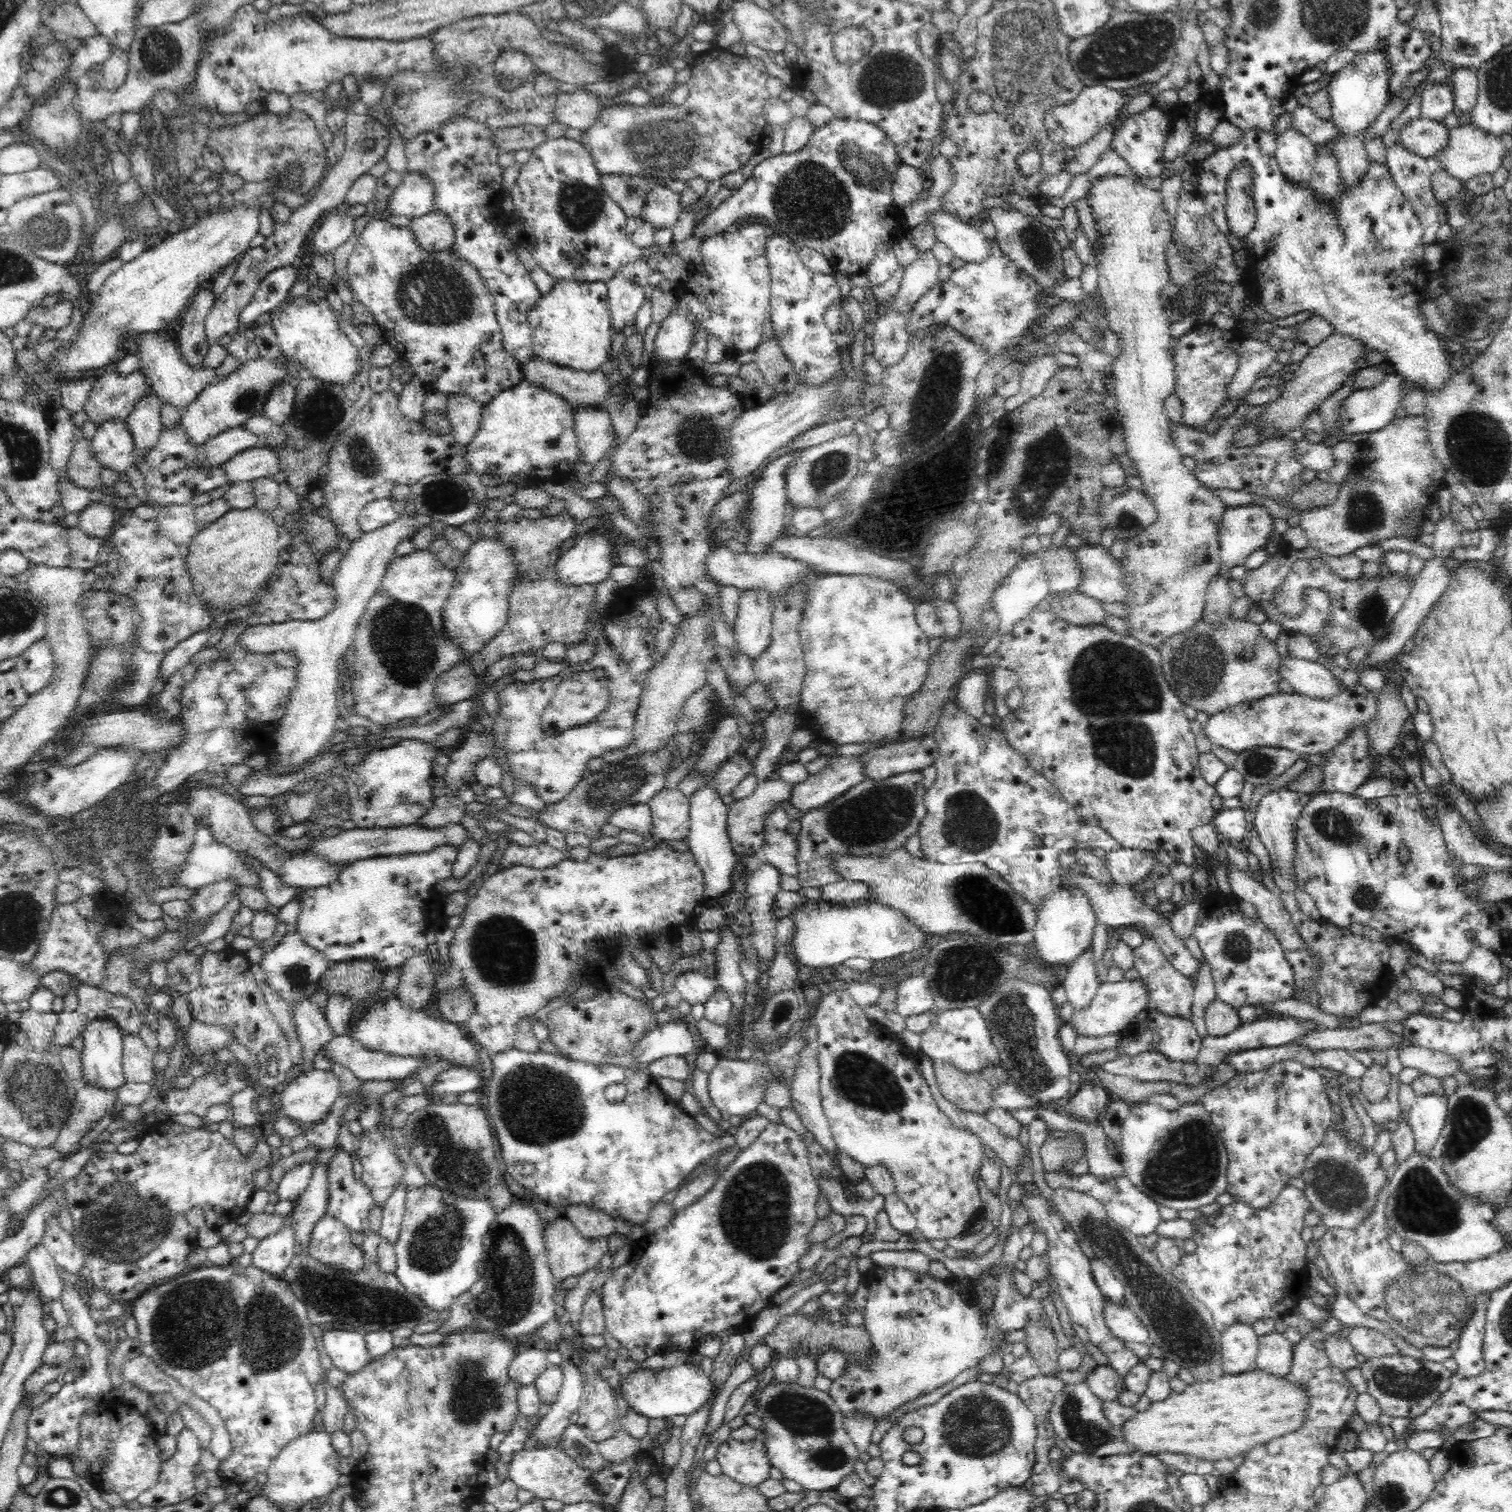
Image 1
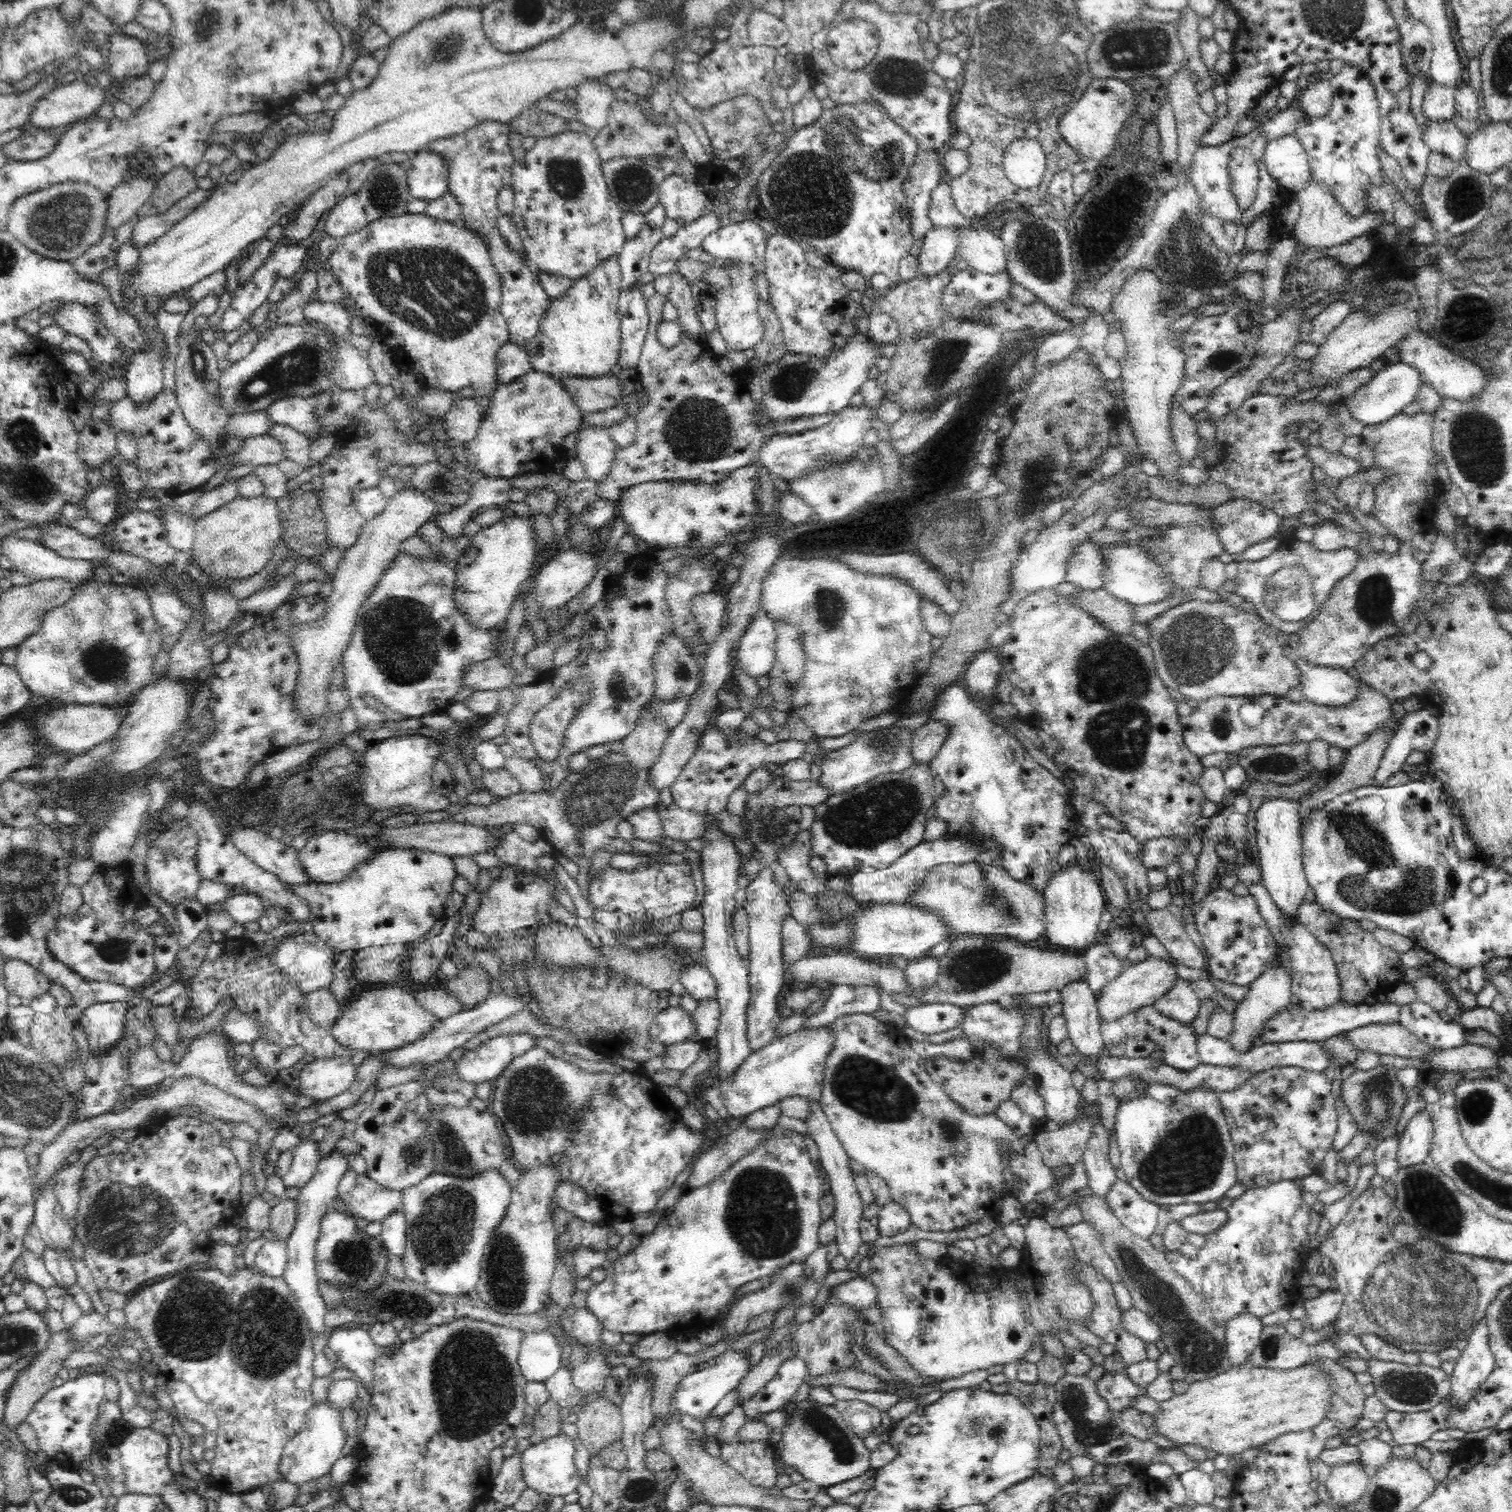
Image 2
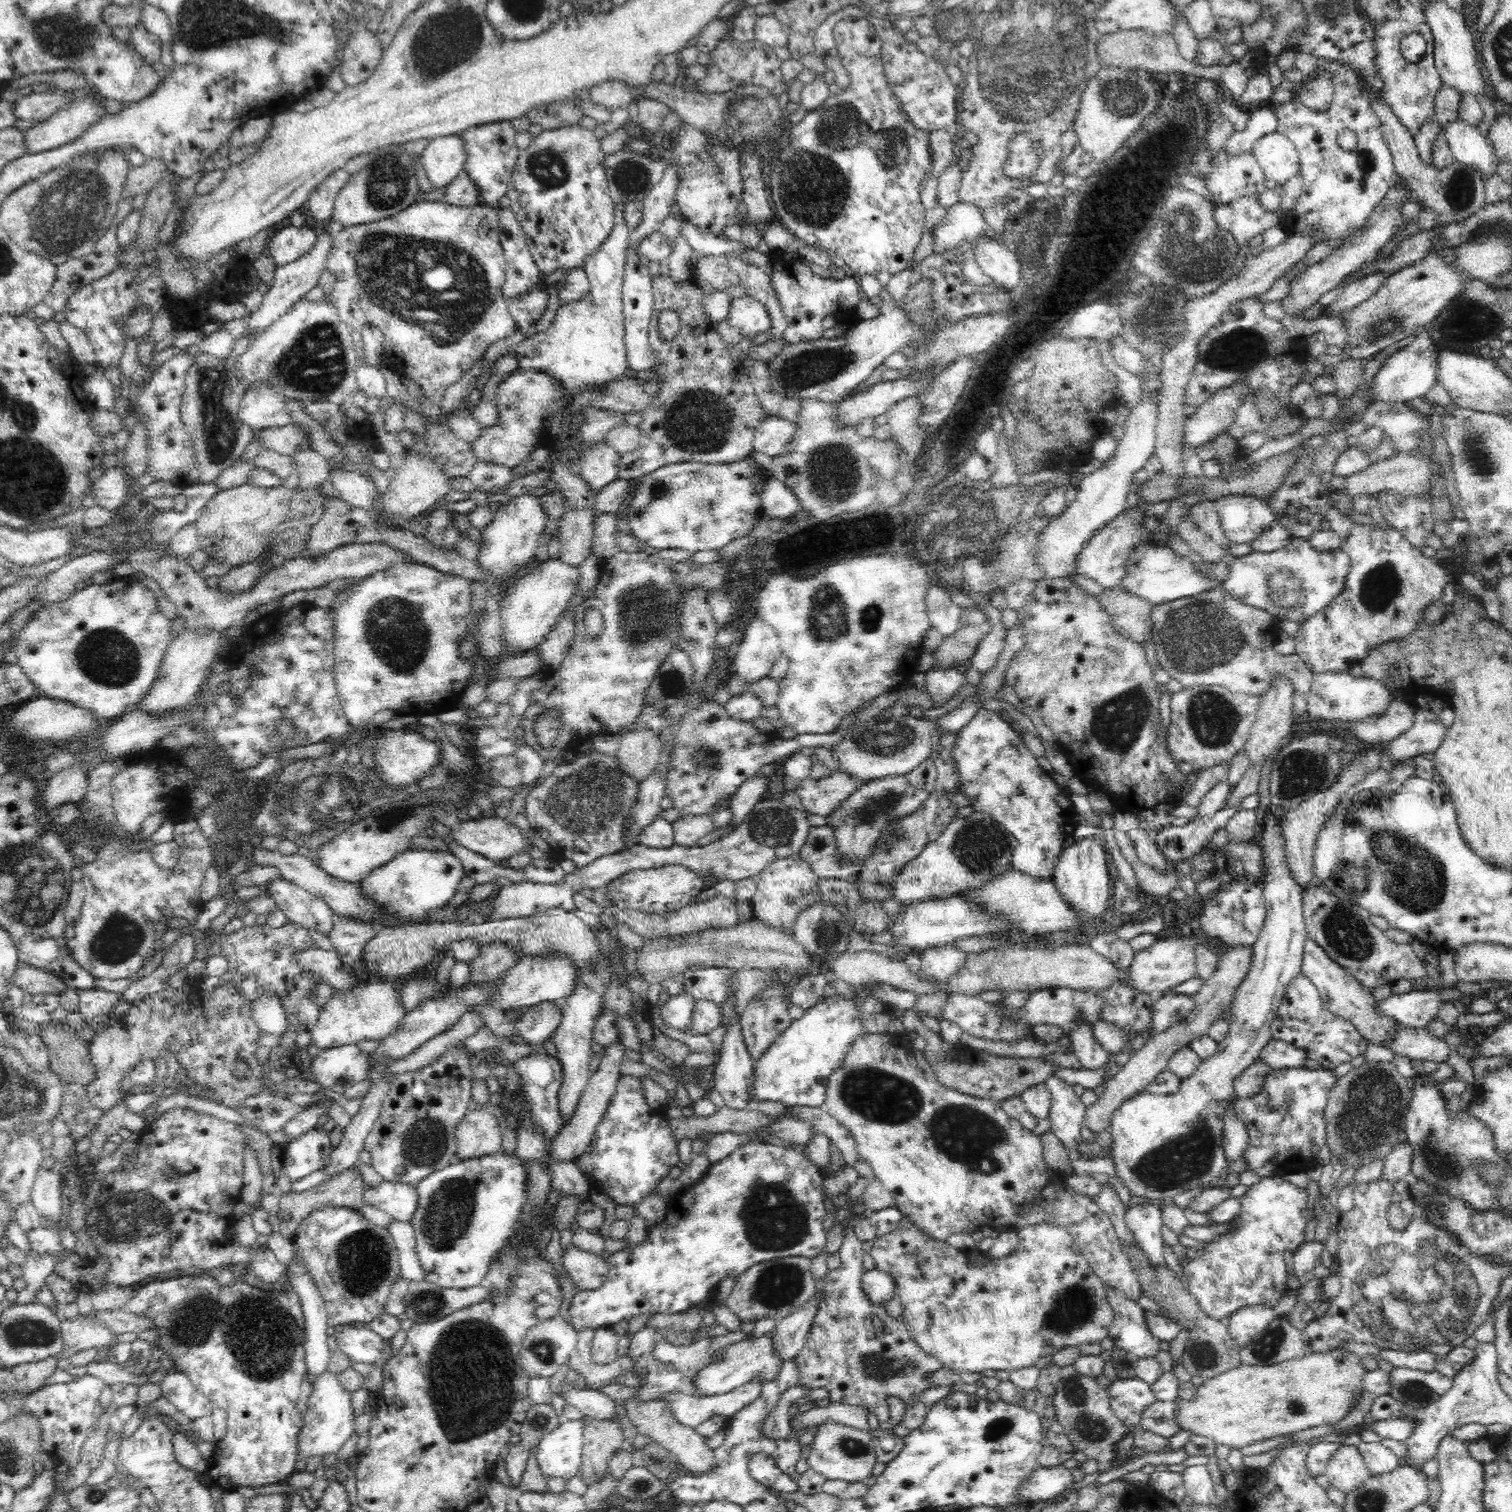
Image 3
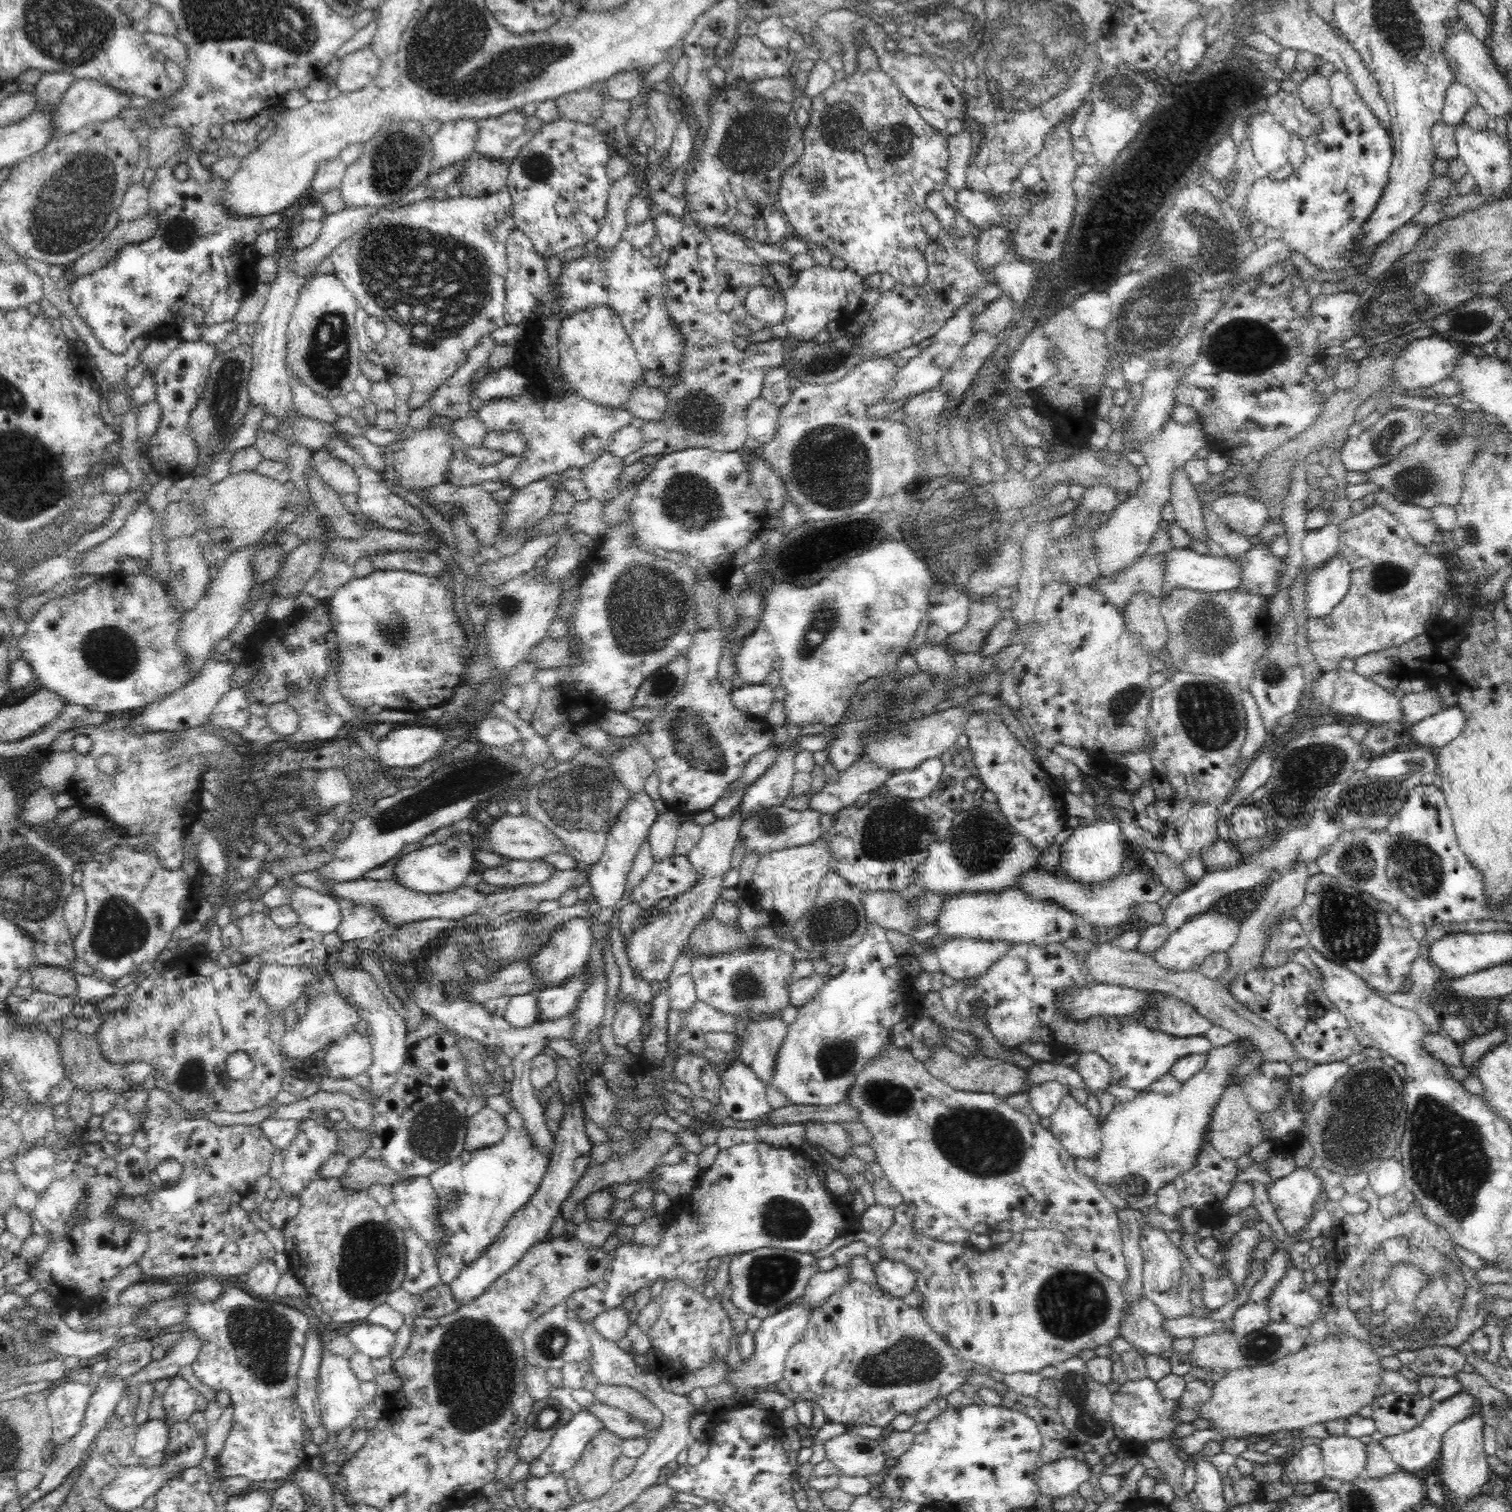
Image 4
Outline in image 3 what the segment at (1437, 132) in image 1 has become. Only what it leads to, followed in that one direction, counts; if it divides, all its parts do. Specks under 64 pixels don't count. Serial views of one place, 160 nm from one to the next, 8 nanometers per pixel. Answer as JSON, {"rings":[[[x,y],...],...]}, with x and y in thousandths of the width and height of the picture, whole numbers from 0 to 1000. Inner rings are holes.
{"rings":[[[964,79],[956,82],[953,86],[963,106],[977,111],[981,115],[981,120],[988,115],[992,105],[977,83]]]}

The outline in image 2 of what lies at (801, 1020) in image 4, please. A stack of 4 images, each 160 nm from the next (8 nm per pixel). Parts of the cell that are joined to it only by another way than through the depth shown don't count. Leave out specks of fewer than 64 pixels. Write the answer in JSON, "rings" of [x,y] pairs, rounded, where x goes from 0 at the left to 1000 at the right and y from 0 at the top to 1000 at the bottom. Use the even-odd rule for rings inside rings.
{"rings":[[[546,678],[527,681],[523,684],[512,687],[503,694],[497,695],[483,713],[475,714],[482,740],[493,739],[521,725],[530,725],[542,729],[546,700],[551,691],[552,683],[549,678]]]}

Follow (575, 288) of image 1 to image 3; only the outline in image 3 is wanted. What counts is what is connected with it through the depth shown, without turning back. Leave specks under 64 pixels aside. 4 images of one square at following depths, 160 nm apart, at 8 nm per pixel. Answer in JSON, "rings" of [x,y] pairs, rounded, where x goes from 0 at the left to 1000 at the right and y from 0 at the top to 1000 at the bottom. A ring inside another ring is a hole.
{"rings":[[[407,134],[406,151],[396,165],[389,169],[386,178],[391,187],[390,194],[369,204],[362,218],[351,222],[341,230],[343,243],[358,245],[368,250],[379,261],[398,257],[413,249],[416,244],[412,208],[412,184],[417,152],[413,144],[413,135]]]}

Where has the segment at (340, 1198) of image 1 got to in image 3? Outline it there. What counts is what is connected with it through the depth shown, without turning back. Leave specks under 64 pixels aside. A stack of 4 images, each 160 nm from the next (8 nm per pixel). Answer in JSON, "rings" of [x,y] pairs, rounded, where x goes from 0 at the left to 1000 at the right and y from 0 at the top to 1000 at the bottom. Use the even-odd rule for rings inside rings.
{"rings":[[[253,781],[249,785],[242,784],[239,790],[240,797],[254,801],[261,808],[272,809],[276,800],[277,792],[274,784]]]}

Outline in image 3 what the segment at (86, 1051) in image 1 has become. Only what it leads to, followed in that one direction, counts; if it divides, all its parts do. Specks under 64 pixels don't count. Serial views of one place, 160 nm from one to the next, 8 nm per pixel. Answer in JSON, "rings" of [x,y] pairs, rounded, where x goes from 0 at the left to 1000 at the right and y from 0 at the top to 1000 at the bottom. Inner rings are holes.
{"rings":[[[65,653],[60,654],[50,655],[50,657],[52,659],[52,668],[57,677],[60,678],[63,684],[72,678],[72,669],[81,661],[81,659],[78,656],[70,656]]]}

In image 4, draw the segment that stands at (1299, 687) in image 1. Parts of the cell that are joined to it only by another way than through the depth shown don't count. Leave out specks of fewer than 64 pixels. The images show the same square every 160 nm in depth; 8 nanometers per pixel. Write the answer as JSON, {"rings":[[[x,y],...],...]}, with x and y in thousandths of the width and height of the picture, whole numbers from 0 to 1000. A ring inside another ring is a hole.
{"rings":[[[885,442],[884,443],[874,445],[870,452],[870,460],[881,471],[900,475],[901,478],[921,478],[926,480],[928,476],[929,470],[927,468],[927,463],[919,459],[914,454],[909,450],[898,446],[896,443],[892,444]]]}

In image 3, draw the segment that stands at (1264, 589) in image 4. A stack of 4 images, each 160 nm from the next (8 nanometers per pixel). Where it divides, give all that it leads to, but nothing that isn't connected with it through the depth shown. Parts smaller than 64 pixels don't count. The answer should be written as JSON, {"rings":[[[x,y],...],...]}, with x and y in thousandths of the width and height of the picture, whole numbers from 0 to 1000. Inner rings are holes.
{"rings":[[[854,355],[846,364],[838,366],[829,364],[823,368],[816,368],[812,375],[813,380],[808,386],[808,389],[811,392],[827,401],[839,404],[843,407],[845,412],[848,409],[853,409],[861,413],[870,405],[877,402],[889,390],[890,381],[894,375],[894,369],[887,362],[880,365],[872,365],[866,361],[864,356]],[[848,377],[855,378],[862,385],[863,396],[861,400],[849,403],[841,399],[837,385],[840,380]]]}

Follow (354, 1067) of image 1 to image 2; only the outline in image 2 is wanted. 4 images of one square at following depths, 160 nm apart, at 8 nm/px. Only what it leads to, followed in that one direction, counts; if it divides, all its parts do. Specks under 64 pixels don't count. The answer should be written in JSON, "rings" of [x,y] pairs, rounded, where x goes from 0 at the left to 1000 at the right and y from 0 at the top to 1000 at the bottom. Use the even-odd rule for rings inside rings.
{"rings":[[[335,656],[331,657],[325,657],[313,667],[302,669],[292,675],[280,687],[276,687],[266,693],[254,696],[254,697],[253,697],[253,700],[254,700],[253,706],[267,706],[274,704],[275,704],[275,706],[279,704],[279,706],[282,706],[283,705],[286,705],[296,699],[300,693],[306,692],[312,687],[313,687],[314,684],[321,681],[321,680],[331,676],[332,674],[336,673],[338,671],[348,667],[348,664],[349,664],[348,659],[345,659],[345,657],[343,657],[343,659],[336,659]]]}

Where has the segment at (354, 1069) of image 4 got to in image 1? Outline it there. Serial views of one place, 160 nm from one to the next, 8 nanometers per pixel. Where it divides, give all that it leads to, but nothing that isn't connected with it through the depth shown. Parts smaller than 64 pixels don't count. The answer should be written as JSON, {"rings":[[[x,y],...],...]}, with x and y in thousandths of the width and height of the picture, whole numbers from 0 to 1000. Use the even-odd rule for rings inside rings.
{"rings":[[[206,707],[200,709],[195,714],[191,714],[183,724],[185,734],[189,739],[202,745],[206,745],[211,743],[218,735],[221,728],[225,725],[225,712],[221,708]]]}

